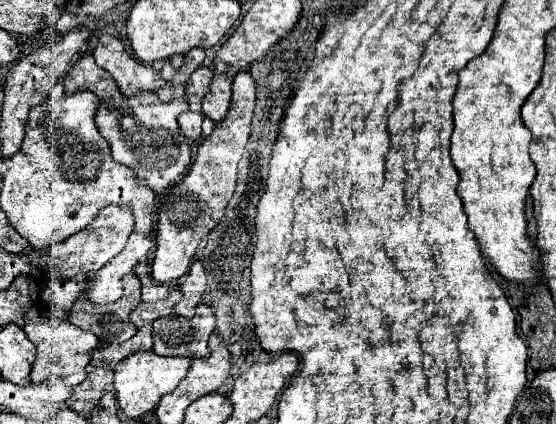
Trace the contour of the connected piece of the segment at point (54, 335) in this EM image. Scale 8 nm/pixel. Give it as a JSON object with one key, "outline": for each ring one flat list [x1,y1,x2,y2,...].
{"outline":[[30,308,26,312,26,326,24,326,26,336,30,338,30,342,36,346,36,362,32,366,32,382,40,384,50,376,58,376,62,380,66,380,70,386,80,384,86,378,86,366,92,360,92,352,96,348,100,348,98,338,82,328,76,328,74,324,70,324,68,320,60,320,56,316,52,316,50,312,42,312,38,308]]}

